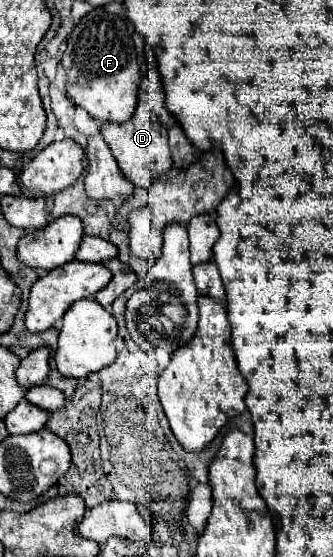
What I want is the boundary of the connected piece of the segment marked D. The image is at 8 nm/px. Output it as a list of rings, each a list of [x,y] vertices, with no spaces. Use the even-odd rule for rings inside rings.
[[[158,84],[156,88],[140,92],[136,112],[128,122],[102,124],[100,130],[102,130],[104,142],[108,144],[112,156],[116,158],[124,178],[130,180],[134,186],[150,188],[150,184],[156,178],[160,178],[166,170],[172,168],[170,146],[168,146],[168,122],[170,122],[170,114],[168,110],[164,110],[164,90],[162,90],[162,84]]]

